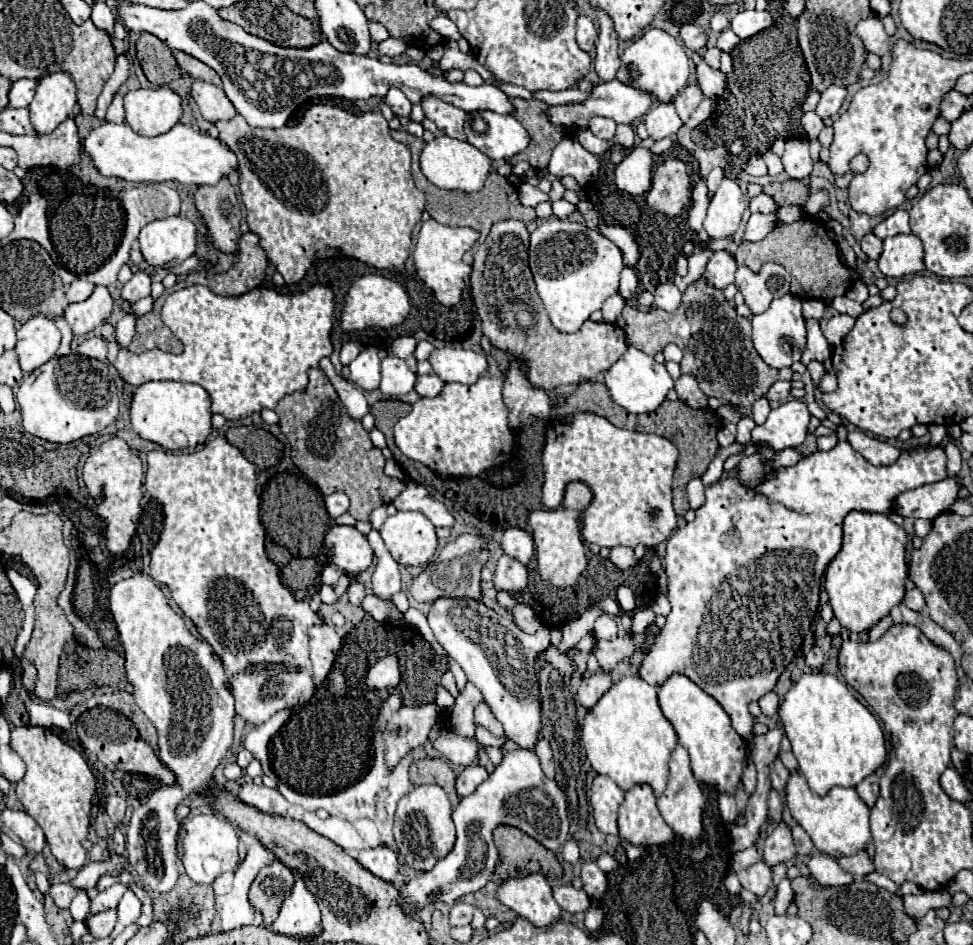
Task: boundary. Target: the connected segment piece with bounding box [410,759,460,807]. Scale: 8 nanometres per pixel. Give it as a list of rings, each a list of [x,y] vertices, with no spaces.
[[[420,759],[420,761],[412,761],[410,763],[410,781],[412,781],[412,785],[436,783],[436,785],[440,785],[448,793],[450,803],[454,807],[460,801],[456,797],[456,791],[454,791],[456,775],[454,775],[452,767],[444,759]]]

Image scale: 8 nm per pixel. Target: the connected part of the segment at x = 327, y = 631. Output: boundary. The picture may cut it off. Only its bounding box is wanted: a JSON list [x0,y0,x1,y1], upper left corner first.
[308,625,342,685]

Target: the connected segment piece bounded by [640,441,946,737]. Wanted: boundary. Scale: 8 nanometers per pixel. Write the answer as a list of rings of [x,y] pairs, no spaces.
[[[840,441],[830,451],[816,451],[794,467],[768,473],[756,489],[740,485],[734,473],[706,487],[706,501],[696,509],[696,519],[668,539],[664,569],[670,577],[672,611],[640,665],[640,677],[650,685],[662,685],[672,673],[690,677],[724,707],[736,733],[748,737],[754,723],[748,705],[774,689],[780,673],[798,655],[804,629],[810,631],[818,615],[824,573],[842,547],[844,517],[850,511],[888,513],[898,493],[944,481],[944,477],[946,455],[942,447],[920,447],[914,455],[900,455],[892,465],[874,467],[848,441]]]

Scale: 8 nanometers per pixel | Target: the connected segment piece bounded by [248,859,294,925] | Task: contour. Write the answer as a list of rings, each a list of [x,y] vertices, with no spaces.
[[[278,859],[272,865],[260,869],[258,877],[250,887],[248,899],[252,901],[252,907],[264,917],[266,925],[272,925],[272,921],[278,917],[280,905],[284,897],[290,893],[292,883],[294,883],[292,871]]]

